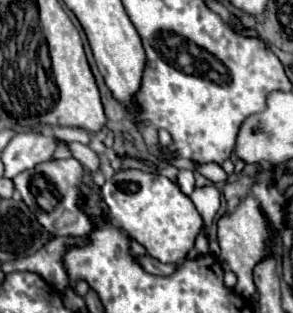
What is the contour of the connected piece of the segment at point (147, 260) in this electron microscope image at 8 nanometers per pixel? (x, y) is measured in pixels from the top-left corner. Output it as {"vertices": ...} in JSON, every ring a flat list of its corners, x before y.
{"vertices":[[146,255,146,257,138,259,138,263,144,267,144,271,148,271,148,273,152,273,152,275,164,275,164,277,172,275,172,273,178,269,178,263,164,265,164,263,156,261,156,259,154,259,154,257,150,257,150,255]]}

